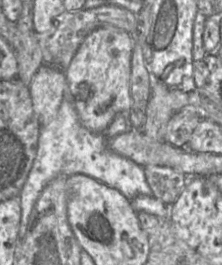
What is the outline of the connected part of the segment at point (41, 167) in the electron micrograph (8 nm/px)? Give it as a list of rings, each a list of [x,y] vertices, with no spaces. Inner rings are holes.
[[[65,81],[64,98],[58,113],[49,124],[41,126],[36,157],[18,197],[21,206],[18,238],[23,239],[25,236],[30,214],[43,189],[60,175],[83,174],[90,176],[118,190],[129,201],[138,195],[152,196],[151,188],[145,177],[144,167],[131,159],[116,154],[107,145],[108,138],[125,133],[128,130],[130,130],[130,123],[127,112],[118,113],[102,133],[92,132],[84,127],[74,107],[70,88]]]

